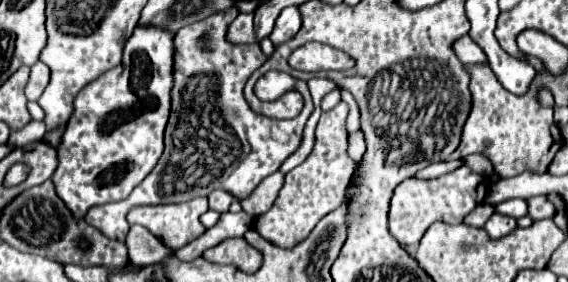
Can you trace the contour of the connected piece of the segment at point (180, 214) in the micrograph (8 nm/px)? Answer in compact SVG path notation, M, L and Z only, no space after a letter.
M193 198L183 204L137 206L129 212L129 224L141 224L155 234L167 248L179 250L205 232L199 216L207 212L207 198Z

